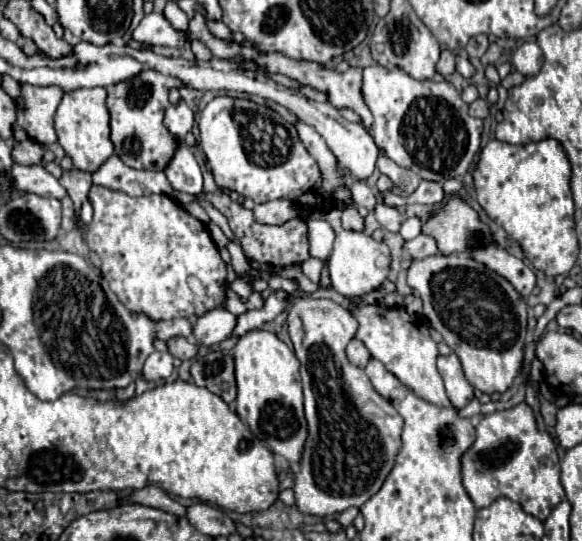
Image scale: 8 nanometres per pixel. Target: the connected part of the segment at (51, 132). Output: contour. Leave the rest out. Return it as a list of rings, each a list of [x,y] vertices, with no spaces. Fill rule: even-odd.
[[[23,84],[21,94],[25,98],[25,110],[17,106],[17,124],[39,144],[57,142],[53,116],[65,92],[51,92],[51,88]]]

